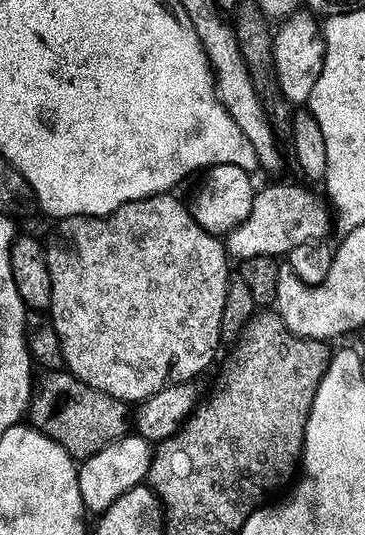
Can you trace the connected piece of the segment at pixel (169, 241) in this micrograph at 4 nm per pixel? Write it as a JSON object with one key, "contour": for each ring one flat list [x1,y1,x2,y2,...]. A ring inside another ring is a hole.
{"contour":[[166,192,153,194,150,198,140,198,137,202,124,202,118,210,105,215,104,218,89,218,86,214,80,214,74,218,62,218,54,225,57,227,50,232,49,239,44,239,43,242,47,272,51,272,51,304,47,314,59,336,59,344,65,357,64,369,79,380,83,380,83,384,107,396,115,396,121,402,140,404,144,398,149,398,174,380,192,379,197,376,193,374,207,369,212,364,213,353,216,352,217,346,222,345,221,321,223,320,223,300,227,296,231,277,230,259,227,257,222,239,218,235,208,234,194,220,190,207,186,203,184,206,175,195,176,193]]}

